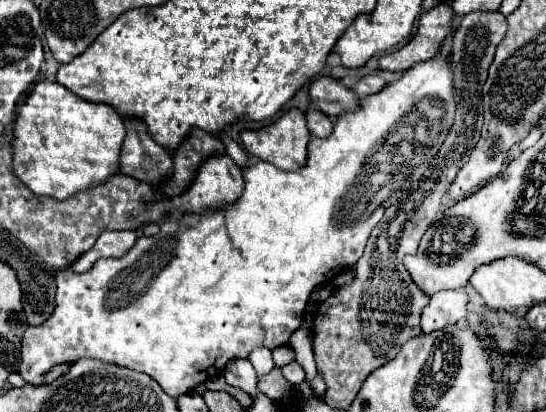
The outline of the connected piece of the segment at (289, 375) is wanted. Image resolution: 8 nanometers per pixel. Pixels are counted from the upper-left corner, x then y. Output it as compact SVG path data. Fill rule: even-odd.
M291 361L289 365L283 367L283 377L291 383L291 385L299 385L305 381L305 371L297 361Z

